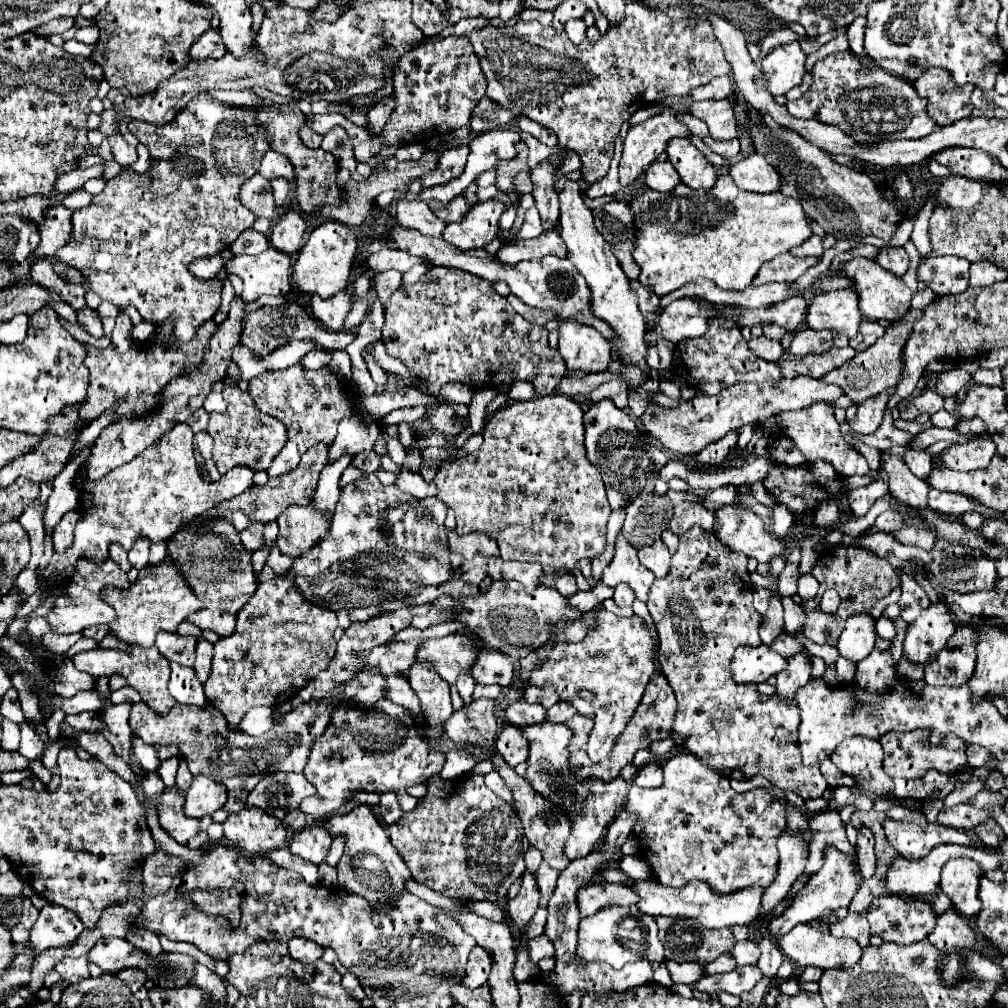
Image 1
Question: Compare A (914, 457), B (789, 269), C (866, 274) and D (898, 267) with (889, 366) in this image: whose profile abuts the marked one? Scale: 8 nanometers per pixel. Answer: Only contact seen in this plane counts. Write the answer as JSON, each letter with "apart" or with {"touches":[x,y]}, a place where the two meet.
{"A":"apart","B":"apart","C":{"touches":[902,316]},"D":"apart"}

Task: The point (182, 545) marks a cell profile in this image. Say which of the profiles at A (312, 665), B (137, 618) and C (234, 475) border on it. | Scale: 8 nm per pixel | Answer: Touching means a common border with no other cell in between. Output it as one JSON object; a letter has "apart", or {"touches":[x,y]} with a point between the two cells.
{"A":{"touches":[242,608]},"B":{"touches":[189,587]},"C":{"touches":[182,524]}}

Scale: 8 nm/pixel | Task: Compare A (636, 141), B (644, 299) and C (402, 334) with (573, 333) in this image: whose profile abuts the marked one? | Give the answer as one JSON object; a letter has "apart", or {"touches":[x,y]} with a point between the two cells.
{"A":"apart","B":"apart","C":{"touches":[563,359]}}

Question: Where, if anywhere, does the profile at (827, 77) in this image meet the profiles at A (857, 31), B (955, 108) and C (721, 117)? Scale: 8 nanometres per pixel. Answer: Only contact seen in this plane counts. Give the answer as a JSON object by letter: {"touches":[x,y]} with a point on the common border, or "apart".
{"A":{"touches":[856,54]},"B":{"touches":[926,104]},"C":"apart"}

